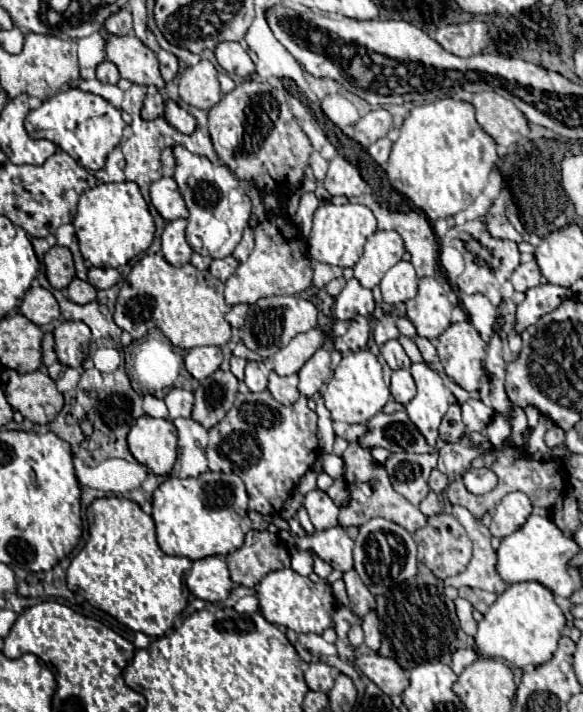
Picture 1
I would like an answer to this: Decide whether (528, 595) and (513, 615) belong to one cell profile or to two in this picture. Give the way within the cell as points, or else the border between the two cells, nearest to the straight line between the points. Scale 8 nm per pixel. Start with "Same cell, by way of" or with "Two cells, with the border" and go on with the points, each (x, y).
Same cell, by way of (523, 606)

